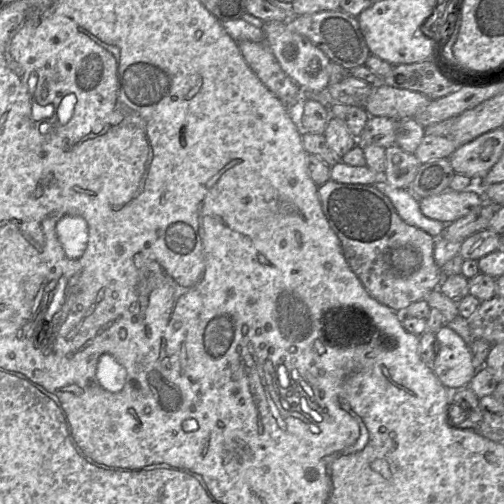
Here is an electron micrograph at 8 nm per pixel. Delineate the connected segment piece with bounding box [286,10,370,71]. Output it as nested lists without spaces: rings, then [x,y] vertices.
[[[341,10],[322,11],[291,17],[286,24],[290,31],[308,38],[331,62],[336,63],[349,71],[364,65],[370,56],[357,17],[351,16]]]

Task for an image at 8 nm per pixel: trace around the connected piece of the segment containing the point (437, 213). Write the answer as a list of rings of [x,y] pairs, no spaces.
[[[471,187],[463,191],[447,189],[419,200],[421,212],[428,218],[450,224],[471,213],[484,203],[481,190]]]

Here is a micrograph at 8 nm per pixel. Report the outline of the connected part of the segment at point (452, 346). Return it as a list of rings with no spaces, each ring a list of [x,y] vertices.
[[[446,325],[435,335],[434,374],[448,391],[469,387],[477,372],[472,363],[469,344]]]

